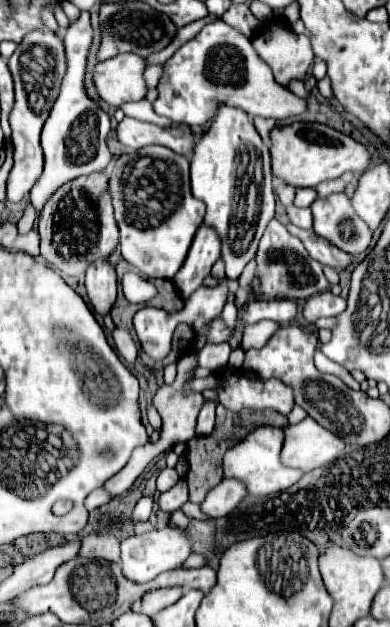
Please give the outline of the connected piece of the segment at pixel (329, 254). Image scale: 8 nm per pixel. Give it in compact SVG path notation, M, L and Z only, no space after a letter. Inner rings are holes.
M286 223L286 227L288 227L288 231L290 231L292 235L296 235L296 237L304 243L306 251L310 253L310 257L316 259L318 263L330 265L330 267L334 267L334 269L342 269L342 267L346 267L346 265L352 263L352 255L340 251L340 249L338 249L336 245L332 245L330 241L320 239L318 235L314 235L314 231L302 231L302 229L298 229L298 227L290 225L290 223Z

